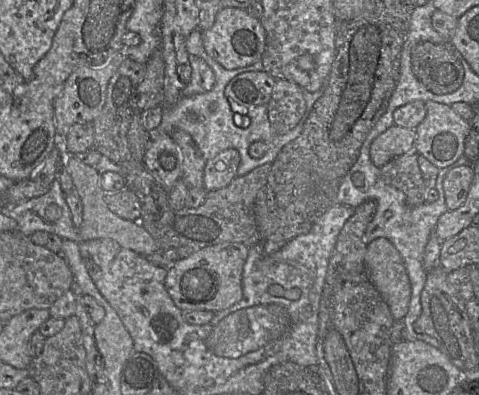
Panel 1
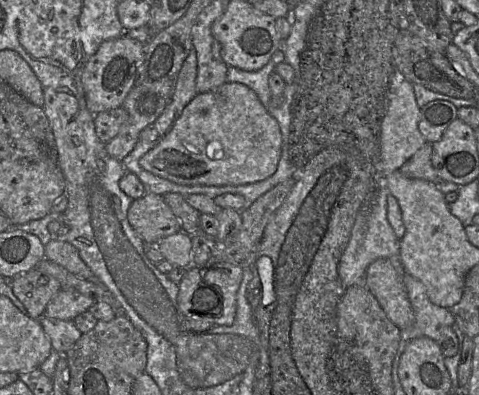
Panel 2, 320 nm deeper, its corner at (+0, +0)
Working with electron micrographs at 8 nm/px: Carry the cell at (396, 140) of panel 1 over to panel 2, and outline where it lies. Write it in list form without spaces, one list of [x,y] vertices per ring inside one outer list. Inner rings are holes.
[[[397,70],[394,73],[394,75],[391,77],[391,85],[387,94],[387,111],[386,114],[382,120],[381,123],[381,128],[380,128],[380,147],[381,147],[381,174],[376,174],[376,175],[388,175],[389,173],[399,170],[400,167],[408,160],[411,158],[411,156],[417,152],[426,142],[425,138],[421,134],[418,128],[419,120],[420,120],[420,107],[417,104],[415,94],[414,94],[414,89],[413,89],[413,84],[409,81],[407,81]]]

